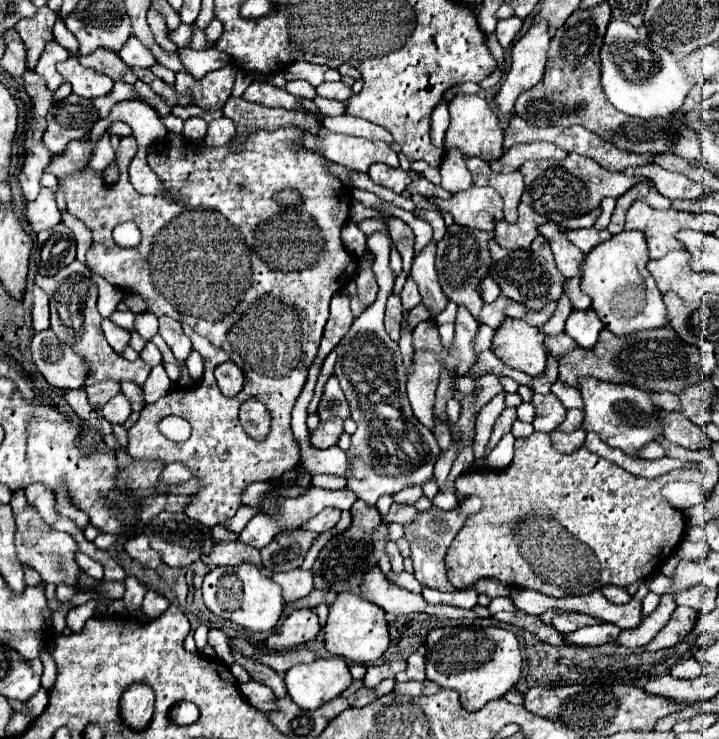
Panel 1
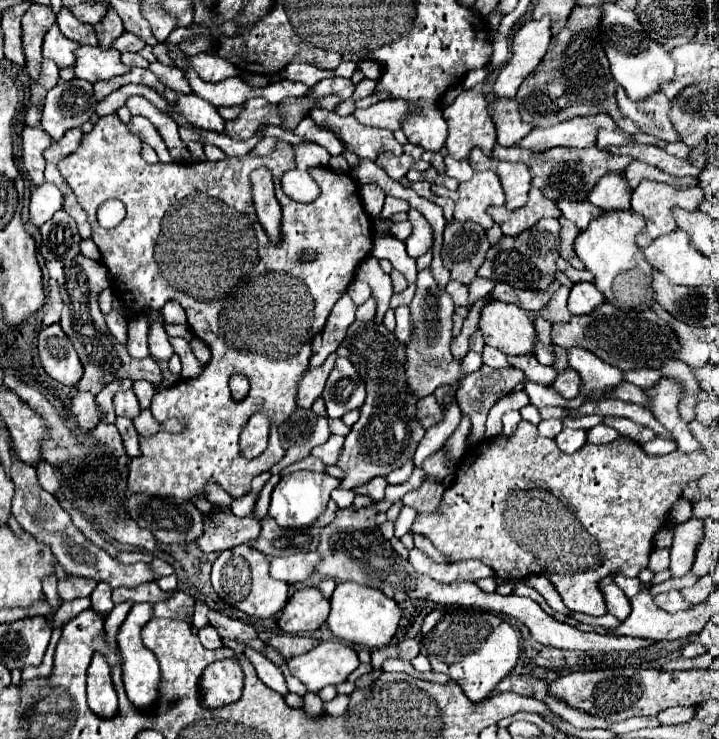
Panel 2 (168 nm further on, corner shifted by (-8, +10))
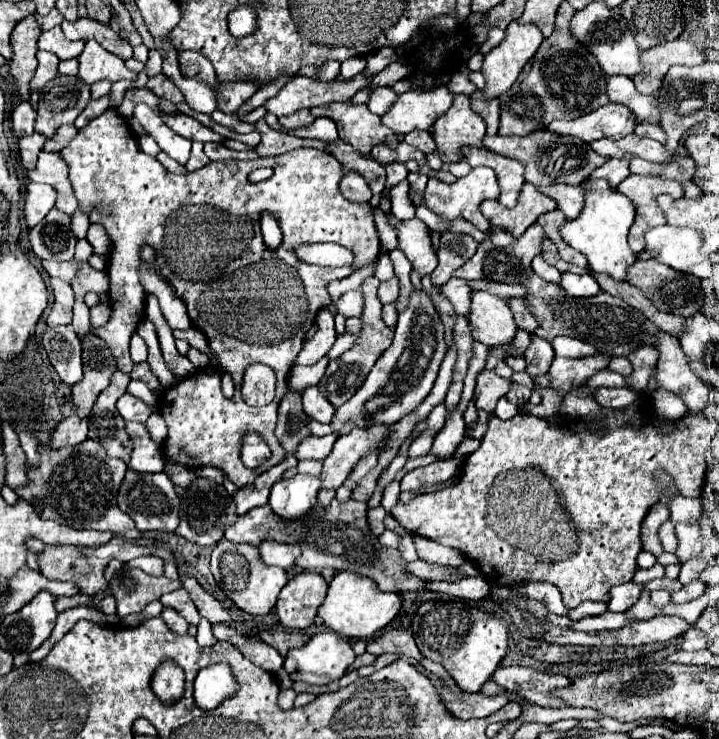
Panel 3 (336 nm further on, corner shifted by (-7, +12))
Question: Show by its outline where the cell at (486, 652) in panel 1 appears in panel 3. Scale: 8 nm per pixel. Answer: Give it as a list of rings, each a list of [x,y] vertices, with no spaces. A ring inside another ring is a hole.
[[[451,598],[425,602],[413,616],[411,630],[421,652],[445,666],[463,692],[479,692],[507,652],[507,626],[499,618]]]

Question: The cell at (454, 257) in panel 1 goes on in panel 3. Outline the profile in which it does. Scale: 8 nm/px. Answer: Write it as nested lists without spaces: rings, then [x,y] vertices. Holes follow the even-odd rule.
[[[443,232],[441,242],[439,242],[439,250],[437,250],[439,264],[431,274],[431,282],[435,286],[443,286],[451,278],[453,270],[463,266],[475,254],[477,246],[479,244],[467,234]]]

